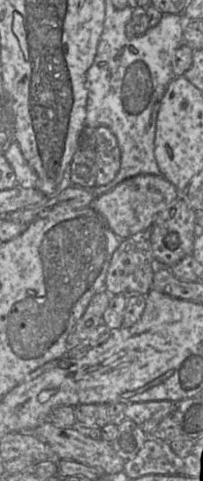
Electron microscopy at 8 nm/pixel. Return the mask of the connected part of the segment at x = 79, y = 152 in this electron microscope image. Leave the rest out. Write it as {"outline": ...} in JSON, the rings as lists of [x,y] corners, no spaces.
{"outline":[[[84,126],[76,151],[63,176],[63,188],[93,188],[109,183],[120,168],[121,152],[116,137],[105,126]]]}

